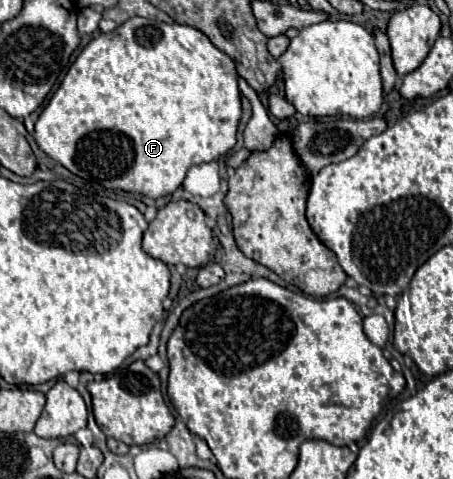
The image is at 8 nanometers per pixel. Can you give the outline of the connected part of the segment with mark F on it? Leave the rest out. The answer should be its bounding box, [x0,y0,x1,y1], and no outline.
[36,18,242,198]

